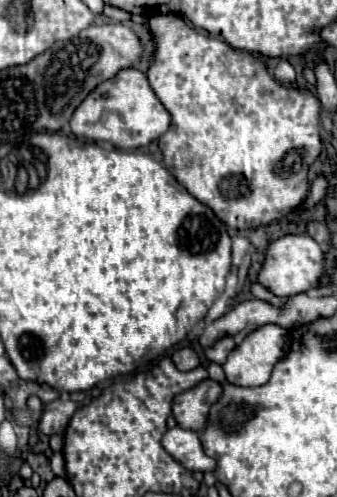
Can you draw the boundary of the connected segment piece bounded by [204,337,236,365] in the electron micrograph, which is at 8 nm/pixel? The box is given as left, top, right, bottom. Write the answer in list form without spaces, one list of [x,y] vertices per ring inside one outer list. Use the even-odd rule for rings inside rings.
[[[224,337],[224,339],[216,341],[212,347],[204,349],[204,355],[206,355],[208,361],[216,361],[216,363],[222,365],[222,363],[226,361],[226,357],[228,357],[228,351],[232,351],[234,347],[236,347],[236,345],[234,345],[232,337]]]

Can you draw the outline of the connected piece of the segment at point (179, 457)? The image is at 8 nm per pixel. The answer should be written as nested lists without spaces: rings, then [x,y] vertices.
[[[182,427],[168,429],[162,437],[162,447],[174,461],[184,465],[188,471],[204,473],[204,471],[214,471],[216,467],[216,461],[204,453],[202,443],[194,431]]]

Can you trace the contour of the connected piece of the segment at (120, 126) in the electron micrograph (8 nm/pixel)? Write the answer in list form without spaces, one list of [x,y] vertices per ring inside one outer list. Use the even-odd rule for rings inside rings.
[[[126,67],[118,71],[114,79],[100,83],[74,111],[70,119],[70,127],[78,139],[94,139],[94,141],[110,141],[124,151],[134,151],[140,147],[148,147],[160,135],[164,135],[170,127],[170,113],[154,95],[146,75],[134,67]]]

